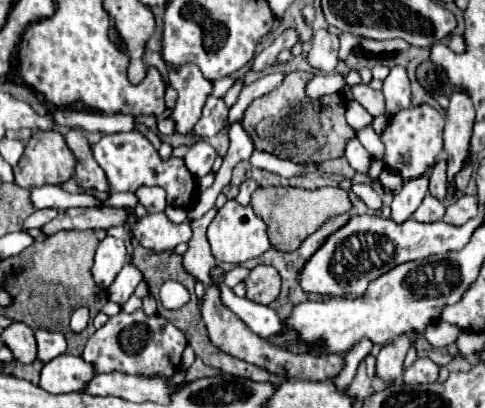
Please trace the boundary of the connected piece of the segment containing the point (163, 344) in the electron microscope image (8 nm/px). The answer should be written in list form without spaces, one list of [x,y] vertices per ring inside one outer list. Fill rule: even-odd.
[[[137,309],[135,313],[119,313],[115,317],[109,317],[109,321],[89,337],[83,359],[95,365],[95,373],[123,371],[133,375],[159,373],[171,377],[179,369],[185,345],[185,333],[173,323],[159,315],[147,317],[143,309]]]

